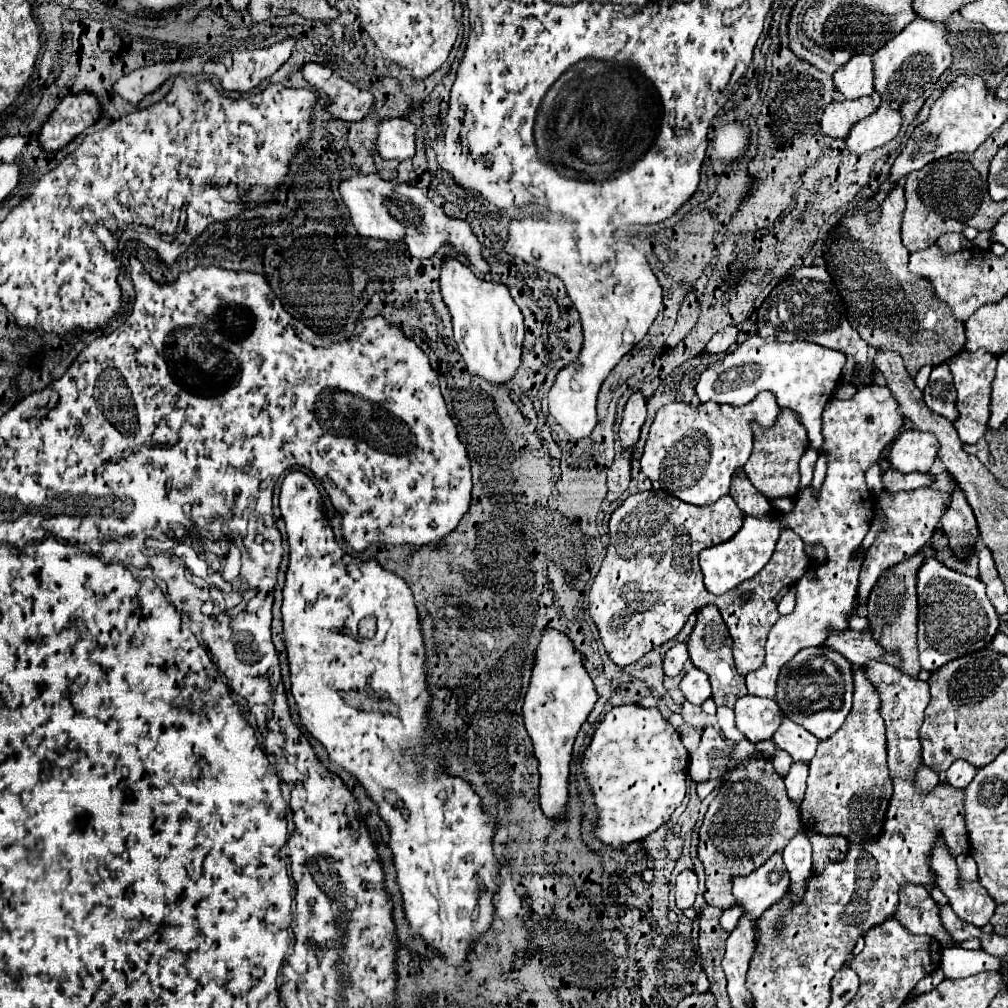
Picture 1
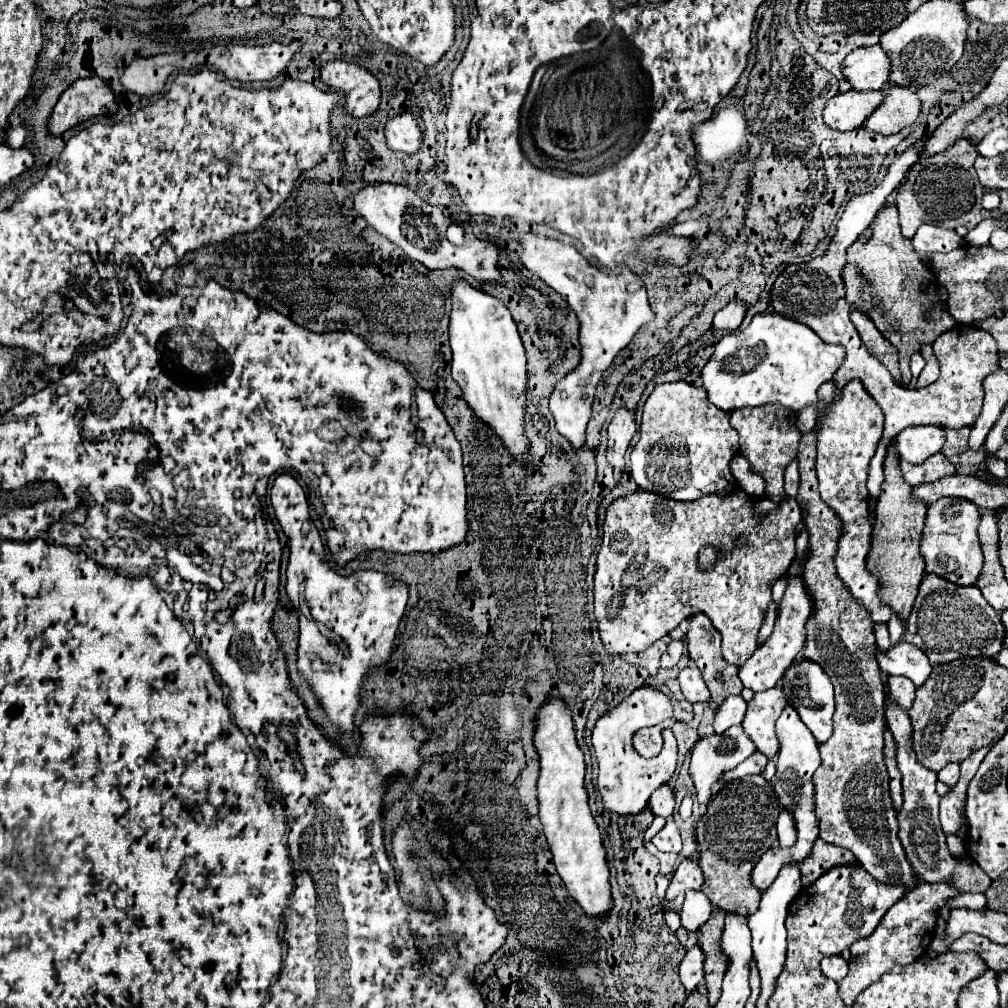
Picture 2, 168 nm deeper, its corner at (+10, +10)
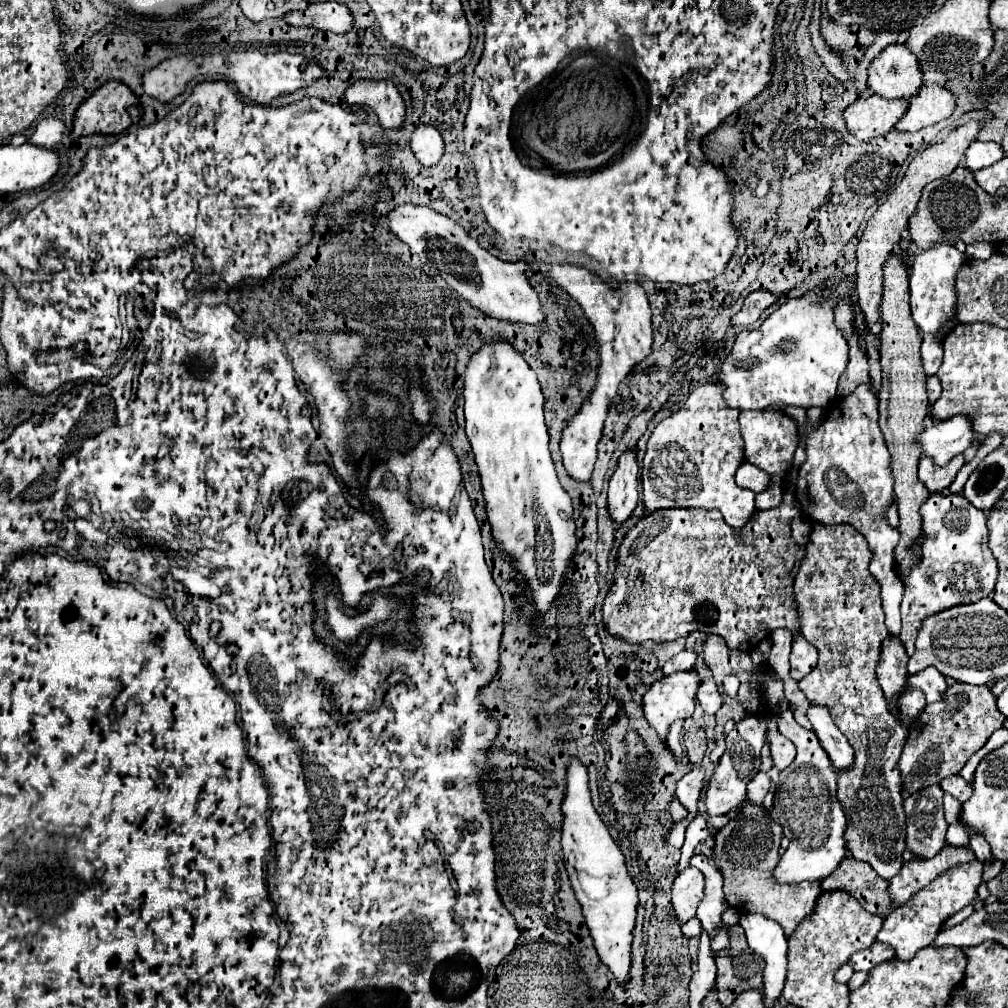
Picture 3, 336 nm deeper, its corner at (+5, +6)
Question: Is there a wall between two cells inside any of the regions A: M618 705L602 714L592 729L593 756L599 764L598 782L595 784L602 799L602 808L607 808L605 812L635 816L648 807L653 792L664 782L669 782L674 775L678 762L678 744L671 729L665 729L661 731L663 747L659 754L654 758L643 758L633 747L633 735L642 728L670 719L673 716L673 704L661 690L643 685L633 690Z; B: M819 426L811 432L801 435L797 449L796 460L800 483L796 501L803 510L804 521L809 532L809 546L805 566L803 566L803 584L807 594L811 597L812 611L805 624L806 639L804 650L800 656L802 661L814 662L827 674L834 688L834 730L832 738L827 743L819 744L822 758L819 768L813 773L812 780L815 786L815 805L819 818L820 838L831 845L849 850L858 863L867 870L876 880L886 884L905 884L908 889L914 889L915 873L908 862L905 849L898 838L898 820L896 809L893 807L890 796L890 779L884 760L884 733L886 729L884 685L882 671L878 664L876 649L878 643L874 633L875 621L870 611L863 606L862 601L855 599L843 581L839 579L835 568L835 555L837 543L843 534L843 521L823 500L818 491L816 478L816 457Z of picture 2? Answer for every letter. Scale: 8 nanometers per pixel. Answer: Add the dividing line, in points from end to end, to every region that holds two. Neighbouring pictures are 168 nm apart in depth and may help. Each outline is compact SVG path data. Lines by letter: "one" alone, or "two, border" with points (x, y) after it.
A: one
B: one

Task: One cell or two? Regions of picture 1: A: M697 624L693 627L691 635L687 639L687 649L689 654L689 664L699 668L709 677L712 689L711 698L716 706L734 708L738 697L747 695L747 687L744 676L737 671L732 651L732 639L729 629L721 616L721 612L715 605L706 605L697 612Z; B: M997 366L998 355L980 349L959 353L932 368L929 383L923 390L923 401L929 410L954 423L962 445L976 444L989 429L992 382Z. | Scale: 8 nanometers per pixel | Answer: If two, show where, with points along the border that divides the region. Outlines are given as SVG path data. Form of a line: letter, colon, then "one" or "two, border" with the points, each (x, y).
A: one
B: two, border (948, 362), (948, 369), (952, 374), (956, 390), (957, 418), (953, 422)

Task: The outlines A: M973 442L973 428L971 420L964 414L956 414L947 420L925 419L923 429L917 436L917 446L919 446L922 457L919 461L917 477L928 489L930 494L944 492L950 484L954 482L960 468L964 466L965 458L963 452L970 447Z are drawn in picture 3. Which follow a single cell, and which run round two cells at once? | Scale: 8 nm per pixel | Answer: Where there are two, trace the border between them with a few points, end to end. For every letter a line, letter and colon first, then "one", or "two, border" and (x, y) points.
A: two, border (962, 454), (958, 453), (944, 465), (936, 465), (929, 457), (922, 456)

